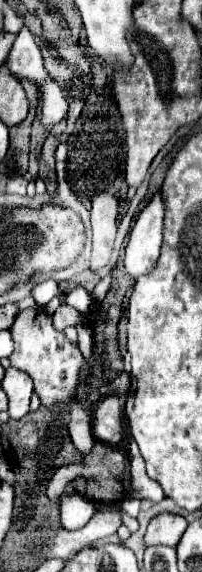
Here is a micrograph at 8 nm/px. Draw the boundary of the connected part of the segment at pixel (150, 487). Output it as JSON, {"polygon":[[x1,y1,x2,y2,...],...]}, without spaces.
{"polygon":[[131,440,129,444,129,460,131,460,131,478,133,478,133,498,147,498,151,502,161,502,165,498,161,486,157,482,153,482,147,472,145,472,145,462,139,454,139,446,135,440]]}

